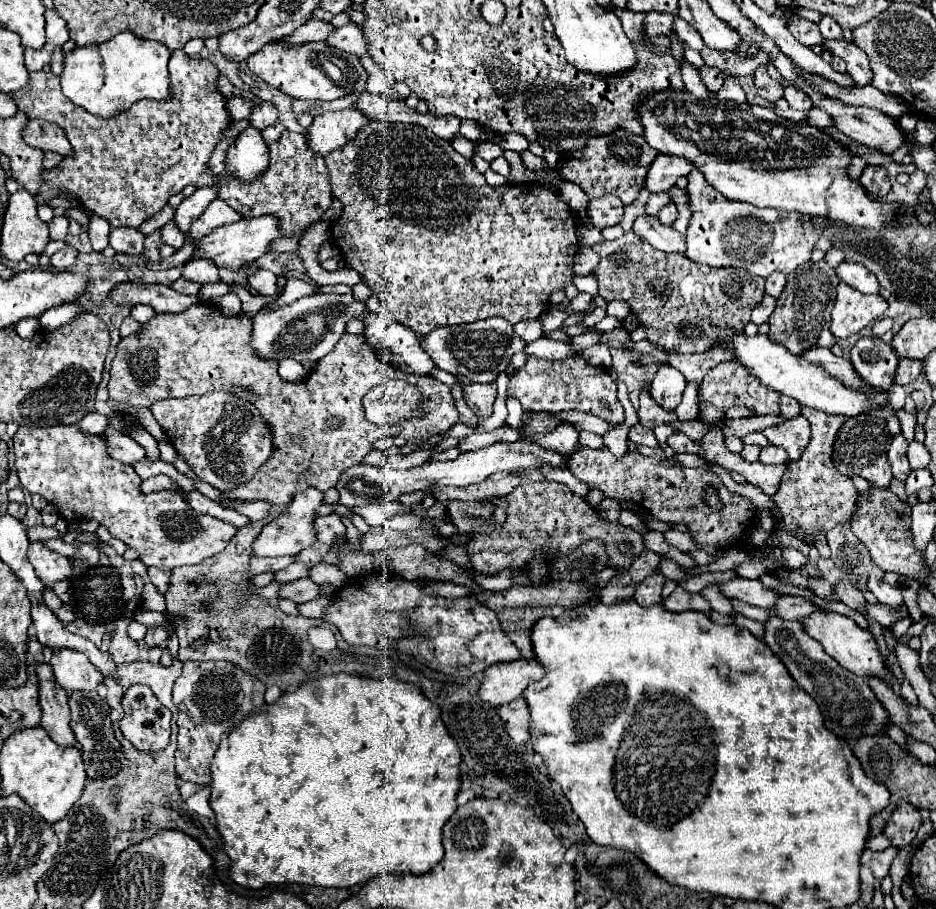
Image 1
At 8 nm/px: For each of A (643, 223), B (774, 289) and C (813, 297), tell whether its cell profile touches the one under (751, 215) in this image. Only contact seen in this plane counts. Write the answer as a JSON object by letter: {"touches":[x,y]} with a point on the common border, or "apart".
{"A":{"touches":[685,243]},"B":{"touches":[777,271]},"C":{"touches":[798,266]}}

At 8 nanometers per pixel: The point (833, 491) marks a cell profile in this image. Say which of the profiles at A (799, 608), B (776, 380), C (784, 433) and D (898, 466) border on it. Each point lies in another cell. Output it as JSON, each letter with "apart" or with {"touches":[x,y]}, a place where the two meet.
{"A":"apart","B":{"touches":[824,411]},"C":{"touches":[809,439]},"D":"apart"}

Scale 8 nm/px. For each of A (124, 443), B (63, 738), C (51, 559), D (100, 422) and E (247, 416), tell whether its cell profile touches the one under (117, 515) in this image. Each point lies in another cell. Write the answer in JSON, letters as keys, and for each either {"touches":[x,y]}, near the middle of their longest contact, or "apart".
{"A":{"touches":[111,455]},"B":"apart","C":"apart","D":{"touches":[88,433]},"E":"apart"}

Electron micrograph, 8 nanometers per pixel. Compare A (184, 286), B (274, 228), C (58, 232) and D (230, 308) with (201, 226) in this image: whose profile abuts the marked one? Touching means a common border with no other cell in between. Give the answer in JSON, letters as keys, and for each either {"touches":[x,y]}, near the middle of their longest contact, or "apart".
{"A":"apart","B":{"touches":[220,226]},"C":"apart","D":"apart"}

